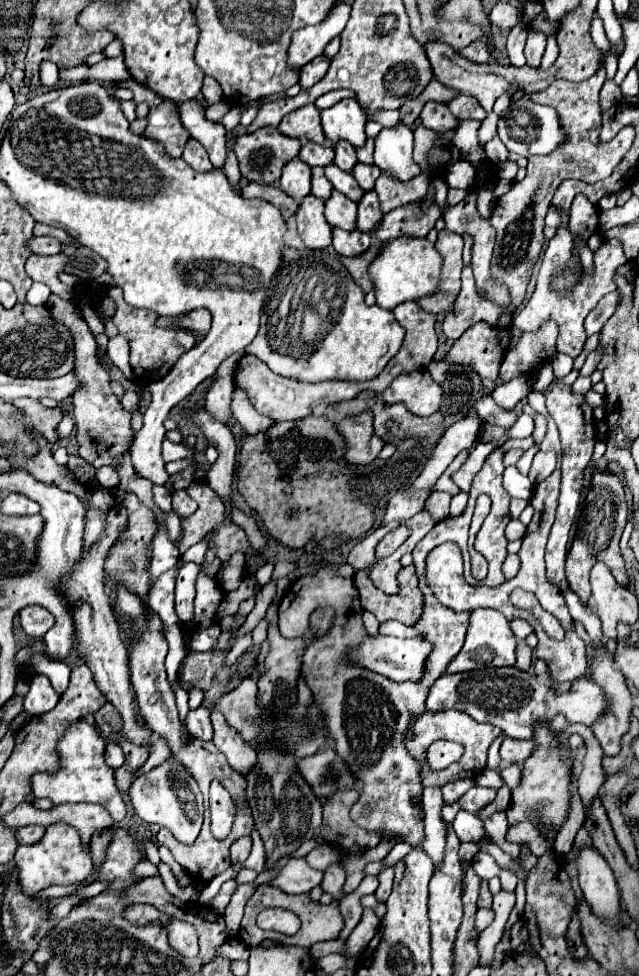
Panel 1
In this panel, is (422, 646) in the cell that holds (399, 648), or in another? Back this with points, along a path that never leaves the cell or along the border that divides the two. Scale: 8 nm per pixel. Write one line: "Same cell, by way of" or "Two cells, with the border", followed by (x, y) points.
Same cell, by way of (411, 649)

